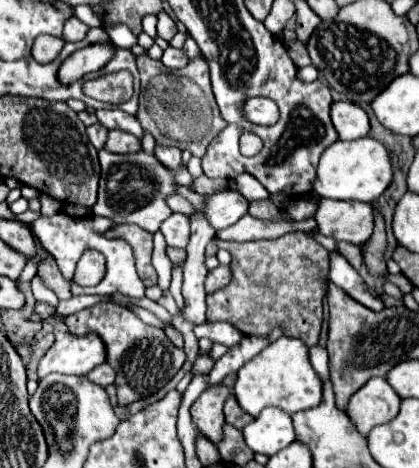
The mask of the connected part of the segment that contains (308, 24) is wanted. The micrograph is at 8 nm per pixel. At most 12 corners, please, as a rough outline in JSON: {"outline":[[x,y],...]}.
{"outline":[[304,4],[298,6],[296,36],[306,42],[320,18]]}

